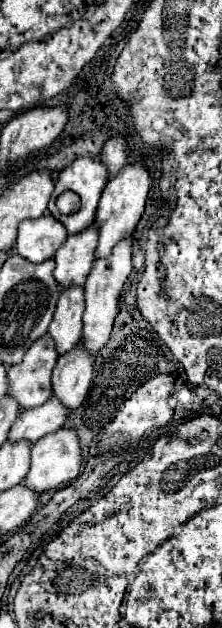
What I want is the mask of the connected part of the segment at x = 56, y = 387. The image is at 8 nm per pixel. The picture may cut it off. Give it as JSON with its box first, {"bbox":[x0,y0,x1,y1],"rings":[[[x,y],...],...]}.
{"bbox":[53,344,93,412],"rings":[[[77,344],[71,352],[59,356],[53,370],[53,396],[71,412],[77,410],[91,386],[93,376],[93,356]]]}

